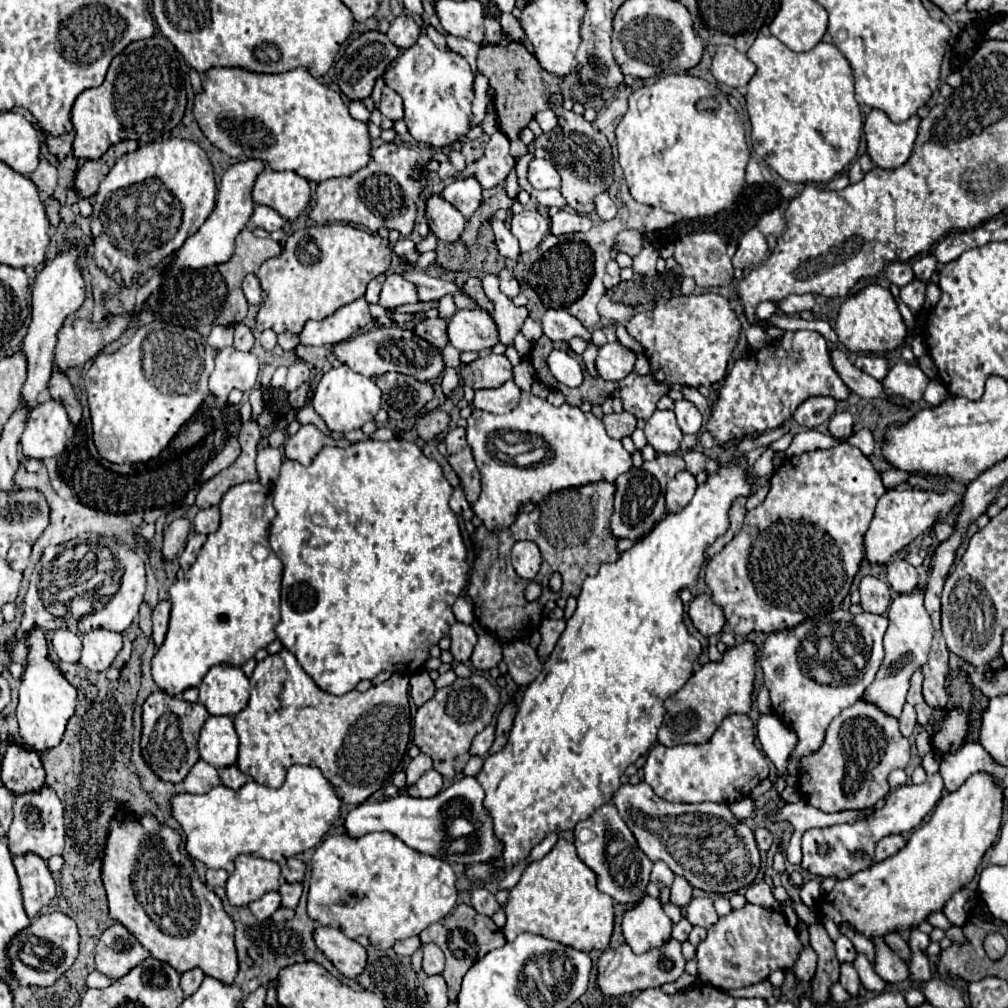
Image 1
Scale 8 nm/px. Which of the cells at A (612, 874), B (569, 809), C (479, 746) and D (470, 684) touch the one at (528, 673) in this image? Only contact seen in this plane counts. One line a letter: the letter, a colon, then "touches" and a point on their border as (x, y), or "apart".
A: apart
B: touches (536, 676)
C: apart
D: apart

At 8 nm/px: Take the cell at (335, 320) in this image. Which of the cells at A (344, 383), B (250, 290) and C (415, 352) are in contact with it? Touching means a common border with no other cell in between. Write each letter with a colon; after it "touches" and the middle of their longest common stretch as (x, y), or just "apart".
A: apart
B: apart
C: touches (347, 339)

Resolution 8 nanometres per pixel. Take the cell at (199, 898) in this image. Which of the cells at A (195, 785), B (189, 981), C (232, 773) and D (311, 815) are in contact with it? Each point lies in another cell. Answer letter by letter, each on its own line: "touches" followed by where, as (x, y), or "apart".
A: apart
B: touches (192, 968)
C: apart
D: touches (185, 848)

